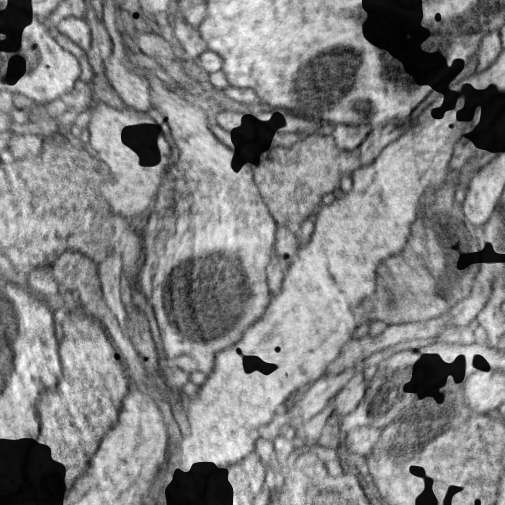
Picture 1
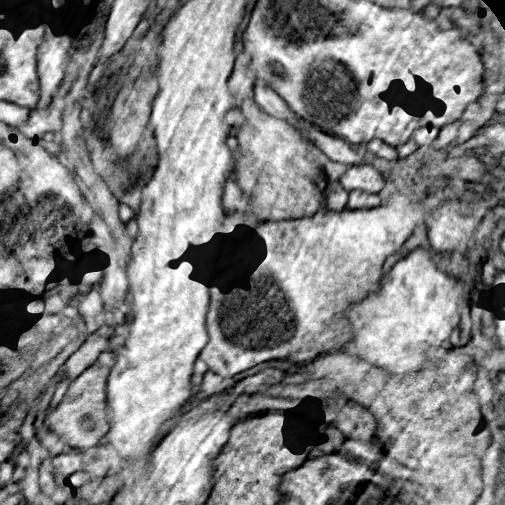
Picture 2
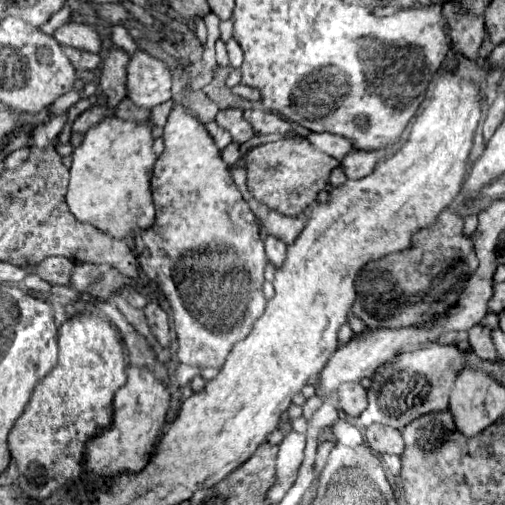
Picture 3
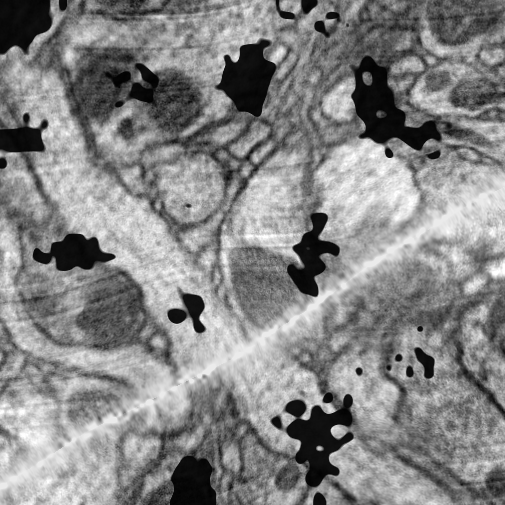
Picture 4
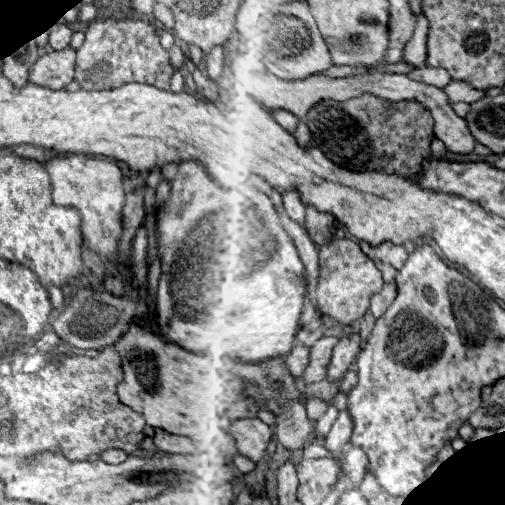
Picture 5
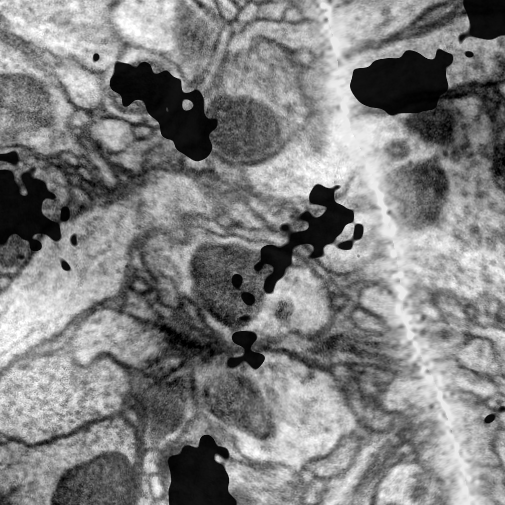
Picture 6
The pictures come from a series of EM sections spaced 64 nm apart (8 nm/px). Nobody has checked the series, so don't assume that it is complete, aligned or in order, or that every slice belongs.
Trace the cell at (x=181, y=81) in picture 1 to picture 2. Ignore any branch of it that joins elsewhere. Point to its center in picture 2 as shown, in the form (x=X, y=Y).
(x=464, y=170)

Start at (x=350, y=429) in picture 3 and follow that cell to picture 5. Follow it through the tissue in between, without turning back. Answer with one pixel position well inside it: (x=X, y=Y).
(x=214, y=62)

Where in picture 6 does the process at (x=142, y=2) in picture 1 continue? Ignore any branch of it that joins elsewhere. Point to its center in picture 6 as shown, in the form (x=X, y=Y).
(x=475, y=355)

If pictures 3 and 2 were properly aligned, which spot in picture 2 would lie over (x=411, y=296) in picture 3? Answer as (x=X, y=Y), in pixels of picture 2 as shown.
(x=111, y=145)

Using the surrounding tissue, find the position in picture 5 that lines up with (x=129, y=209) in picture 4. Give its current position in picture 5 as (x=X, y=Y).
(x=382, y=226)

